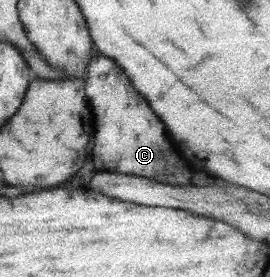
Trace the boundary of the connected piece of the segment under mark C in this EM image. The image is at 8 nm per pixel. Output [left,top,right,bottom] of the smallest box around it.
[84,53,194,186]

